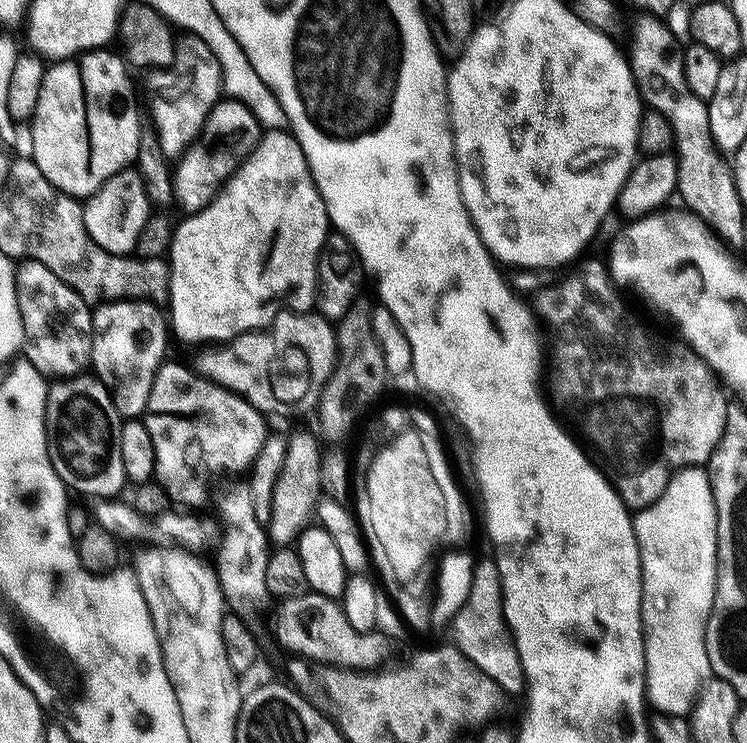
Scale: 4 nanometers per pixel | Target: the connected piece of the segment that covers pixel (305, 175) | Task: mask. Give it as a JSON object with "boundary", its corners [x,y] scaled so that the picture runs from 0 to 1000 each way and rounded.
{"boundary":[[[359,175],[348,184],[348,190],[337,199],[336,207],[321,217],[320,226],[307,237],[299,253],[289,260],[286,268],[265,285],[248,289],[241,303],[236,301],[230,312],[228,330],[228,376],[224,397],[230,398],[230,425],[228,420],[228,441],[238,447],[249,458],[278,458],[273,460],[309,460],[328,447],[352,443],[363,437],[375,424],[379,415],[392,420],[411,420],[419,413],[426,398],[426,357],[428,341],[436,332],[442,316],[439,284],[434,276],[431,261],[418,244],[418,230],[407,211],[407,203],[395,183],[386,175]]]}

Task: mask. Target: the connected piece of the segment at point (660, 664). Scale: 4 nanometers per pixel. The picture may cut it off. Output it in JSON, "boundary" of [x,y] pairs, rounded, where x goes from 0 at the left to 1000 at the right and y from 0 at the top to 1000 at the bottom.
{"boundary":[[[937,627],[910,631],[873,680],[850,690],[849,709],[857,736],[857,777],[862,785],[865,942],[882,960],[920,965],[950,910],[945,848],[959,798],[959,676],[946,634]]]}

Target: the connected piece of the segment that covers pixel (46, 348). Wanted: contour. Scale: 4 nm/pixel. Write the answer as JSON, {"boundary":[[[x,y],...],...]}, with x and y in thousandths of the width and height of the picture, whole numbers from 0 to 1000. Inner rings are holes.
{"boundary":[[[33,349],[19,361],[21,369],[21,410],[29,428],[33,459],[31,478],[62,509],[90,509],[106,502],[116,494],[123,482],[123,421],[119,405],[106,398],[72,363],[67,363],[56,353]]]}

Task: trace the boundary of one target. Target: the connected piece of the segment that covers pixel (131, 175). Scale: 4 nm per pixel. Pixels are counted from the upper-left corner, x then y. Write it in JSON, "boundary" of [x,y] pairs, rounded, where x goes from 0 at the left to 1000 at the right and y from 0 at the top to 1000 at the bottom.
{"boundary":[[[167,229],[153,234],[130,258],[111,271],[118,322],[154,345],[181,341],[185,315],[190,315],[190,304],[195,304],[201,289],[198,275],[201,265],[195,261],[193,238],[186,230]]]}

